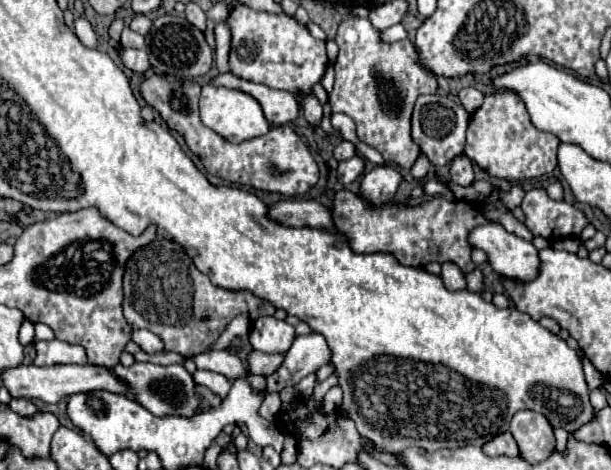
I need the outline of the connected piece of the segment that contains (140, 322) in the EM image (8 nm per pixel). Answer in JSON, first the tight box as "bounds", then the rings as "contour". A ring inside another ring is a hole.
{"bounds":[123,239,275,357],"contour":[[[155,239],[147,247],[139,249],[127,263],[127,271],[123,277],[123,291],[125,291],[125,301],[123,301],[123,313],[125,319],[133,325],[133,329],[149,329],[157,333],[163,343],[165,351],[175,351],[185,357],[193,357],[197,353],[203,353],[215,339],[225,331],[229,321],[237,315],[247,315],[251,321],[263,317],[263,315],[273,315],[275,307],[249,291],[227,291],[221,287],[211,285],[209,277],[197,271],[193,261],[187,257],[181,245],[167,241],[167,239]]]}

